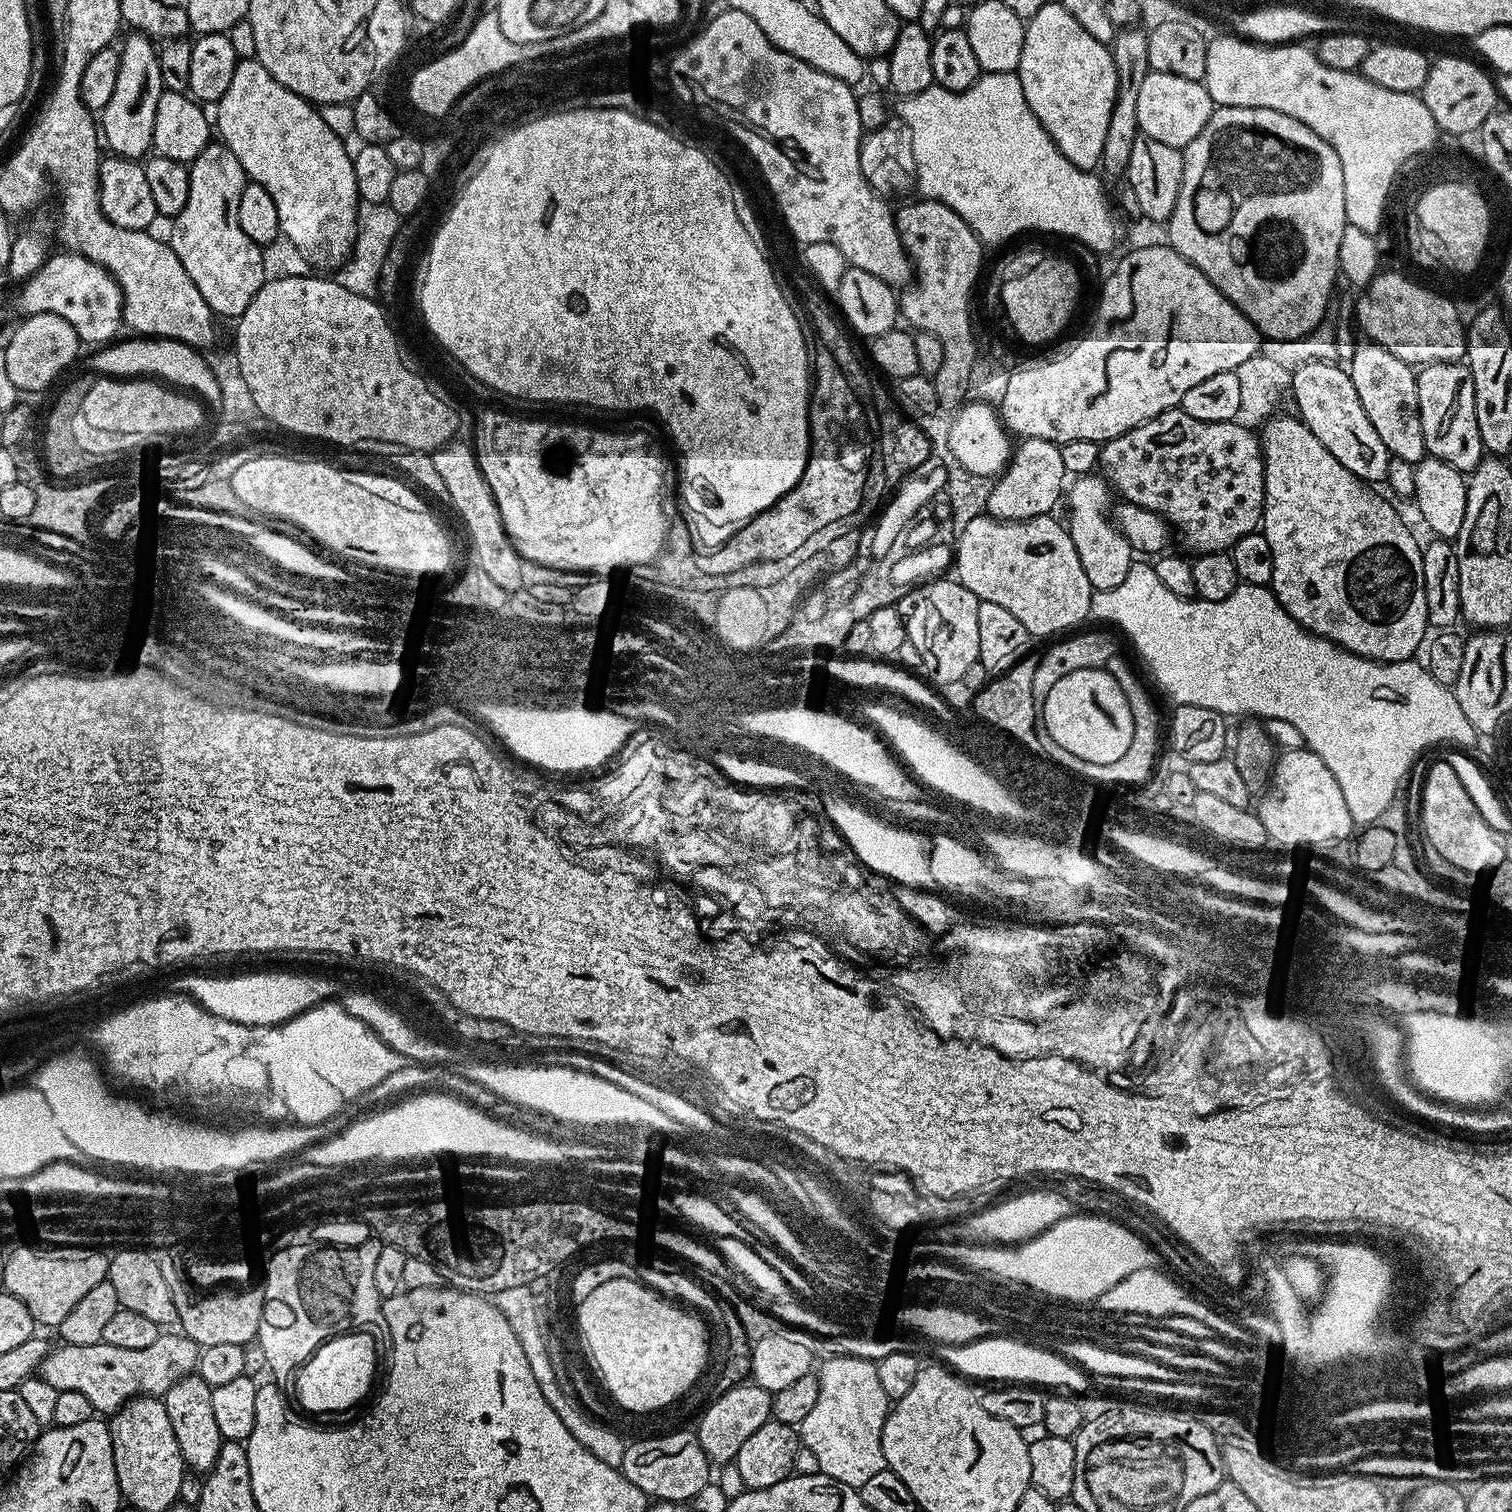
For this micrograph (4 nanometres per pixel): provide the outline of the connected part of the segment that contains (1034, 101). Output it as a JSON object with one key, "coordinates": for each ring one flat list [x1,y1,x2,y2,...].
{"coordinates":[[1046,2,1027,21,1018,75,1022,94,1038,122,1074,166,1092,170,1101,163,1119,76,1109,45,1086,34,1062,2]]}

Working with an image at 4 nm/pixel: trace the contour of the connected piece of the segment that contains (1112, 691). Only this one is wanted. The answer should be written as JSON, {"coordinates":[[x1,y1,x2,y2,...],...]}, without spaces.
{"coordinates":[[1075,671,1056,683,1052,696,1047,698,1048,727,1052,728,1052,736,1064,744,1064,748,1072,748,1082,758,1085,765,1097,766,1118,762,1126,750,1130,750,1130,742,1134,738,1134,718,1130,714,1130,702,1126,702,1126,694,1122,694,1122,686,1118,686,1115,678,1101,672]]}

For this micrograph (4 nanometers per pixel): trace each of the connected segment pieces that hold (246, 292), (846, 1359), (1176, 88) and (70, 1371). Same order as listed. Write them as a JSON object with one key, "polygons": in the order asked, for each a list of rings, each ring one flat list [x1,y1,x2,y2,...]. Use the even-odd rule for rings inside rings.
{"polygons":[[[209,142,202,150,202,154,198,154,198,158,192,160,188,177,190,194,186,197,186,206,182,206,182,210,171,221,172,249,174,254,178,254,178,262,182,262,186,274,190,274,190,282,198,286,198,294,206,298,206,306,210,306,210,310,217,317,239,318,265,282,261,245,250,242,242,226,238,226,238,198,242,198,242,190,246,183,242,162,234,158,234,154,223,142]],[[836,1356,833,1360,823,1361,819,1368,818,1402,814,1402,810,1414,806,1414,806,1418,798,1425,798,1435,803,1447,810,1449,818,1457,818,1466,823,1475,858,1490,872,1475,885,1471,882,1426,890,1411,890,1399,885,1390,882,1390,878,1370,872,1360,863,1360,860,1356]],[[1149,71,1139,87,1137,102,1137,126,1143,135,1155,138,1166,146,1184,149,1194,142,1211,118,1214,105,1203,83,1190,78,1178,78,1178,74,1162,74]],[[161,1334,158,1342,142,1350,126,1350,103,1342,90,1346,61,1343,60,1348,53,1347,48,1357,40,1363,38,1376,50,1382,57,1392,78,1390,78,1394,90,1398,97,1413,115,1414,121,1406,137,1396,163,1397,174,1382,195,1369,198,1345,183,1334,175,1335]]]}

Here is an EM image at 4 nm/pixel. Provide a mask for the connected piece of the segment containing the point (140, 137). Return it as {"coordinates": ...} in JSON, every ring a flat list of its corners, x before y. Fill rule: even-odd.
{"coordinates":[[125,35,124,48,119,49,118,83,114,86,114,94,110,94,110,102,106,102,104,111,99,113,98,128,111,155,143,161,153,151,154,114,158,111,158,98,165,87,157,45,146,36,128,35,132,36]]}

